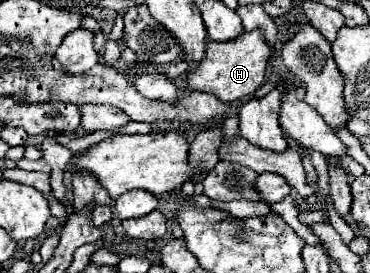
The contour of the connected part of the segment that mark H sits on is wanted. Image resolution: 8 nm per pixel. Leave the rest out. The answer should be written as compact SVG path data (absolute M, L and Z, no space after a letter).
M261 29L243 33L239 39L227 43L209 41L203 63L199 63L195 69L189 71L187 91L205 91L215 95L217 99L223 99L223 103L233 103L237 99L251 97L265 79L265 67L269 57L271 57L271 49Z

